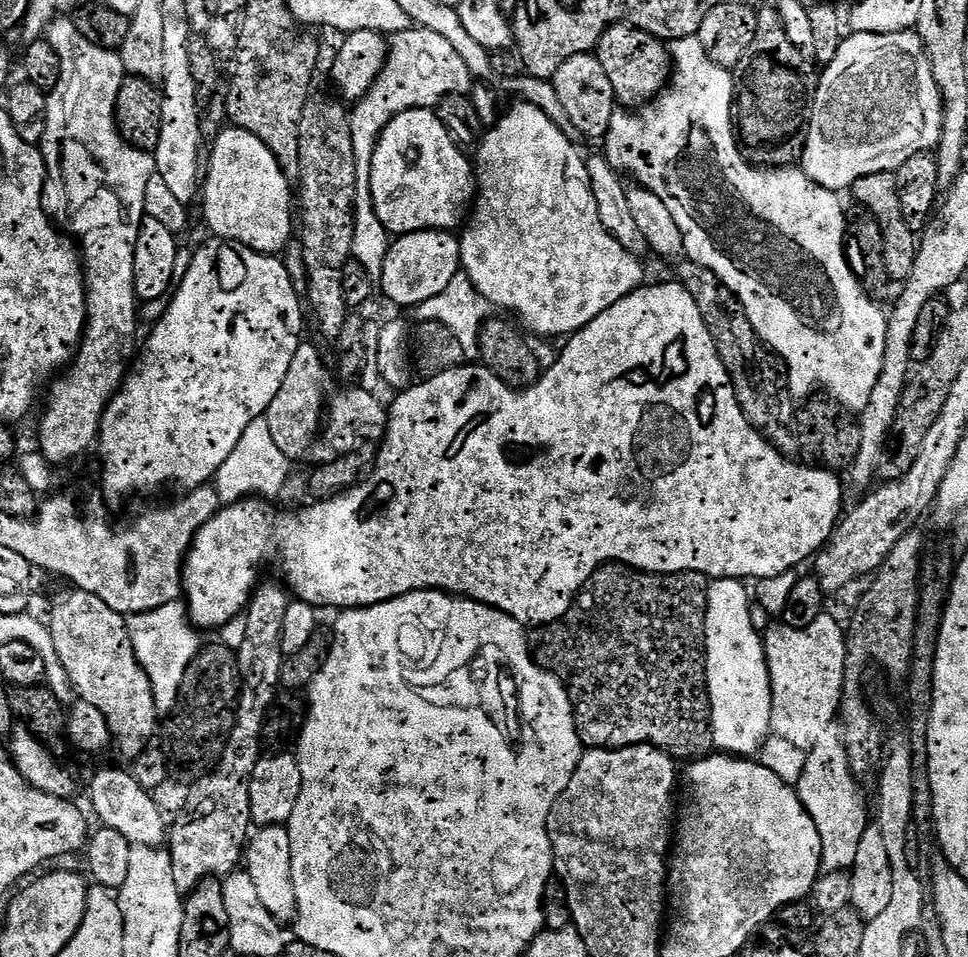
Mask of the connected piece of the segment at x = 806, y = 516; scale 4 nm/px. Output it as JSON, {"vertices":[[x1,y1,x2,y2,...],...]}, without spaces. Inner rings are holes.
{"vertices":[[679,282,671,283,652,285,649,283,647,286,641,286,634,289,626,298,614,302,614,306,610,306,610,310,602,310,602,314,598,314,598,318,594,318,594,322,590,322,582,330,573,332,571,336,567,337,565,344,568,345,561,350,560,357,549,368,547,365,543,369,540,379,535,384,531,384,529,388,517,390,509,386,509,384,503,384,489,368,483,366,477,366,477,368,463,366,438,372,435,376,421,379,419,382,413,383,411,386,403,389,397,395,400,397,393,404,390,404,388,408,388,430,385,432,383,440,379,441,376,463,372,471,359,484,355,484,353,488,346,489,345,492,339,492,337,496,332,496,328,500,309,503,299,510,284,510,288,512,279,512,278,509,271,508,268,505,271,503,264,498,239,500,237,504,229,504,221,507,220,511,214,514,214,518,210,518,210,522,206,526,202,526,202,530,198,530,198,534,192,543,192,549,188,551,188,557,184,560,184,587,182,589,182,596,187,603,188,615,192,624,200,630,203,630,203,628,220,630,236,616,241,615,247,609,248,602,252,599,252,593,258,587,258,581,261,579,261,577,259,578,260,567,263,564,270,563,271,560,277,560,280,563,280,568,284,571,284,577,282,577,283,583,290,589,293,597,299,598,310,605,319,606,320,608,369,608,371,604,381,604,382,602,393,600,399,596,405,596,411,592,435,590,438,592,447,592,453,596,462,596,470,600,477,600,480,604,502,610,508,616,513,616,519,624,524,620,549,620,550,618,555,618,566,607,566,597,571,594,572,588,577,588,580,580,588,577,588,567,598,563,598,558,613,556,614,559,625,562,629,568,636,568,641,572,700,573,718,580,739,580,741,582,747,581,747,576,750,578,749,581,752,582,774,578,778,574,786,574,787,572,799,569,801,567,799,564,803,560,807,560,807,562,811,561,828,544,836,529,836,525,842,519,840,507,844,504,844,488,840,485,839,478,836,477,839,475,835,471,823,466,811,466,812,468,807,468,804,464,795,464,797,462,795,459,785,456,772,444,768,443,764,435,758,432,751,422,747,420,746,414,743,413,742,406,739,405,738,398,735,396,731,374,727,372,722,358,719,357,715,340,711,336,710,330,707,329,706,322,702,322,702,310,698,310,698,302,694,302,694,298,690,298,690,294]]}

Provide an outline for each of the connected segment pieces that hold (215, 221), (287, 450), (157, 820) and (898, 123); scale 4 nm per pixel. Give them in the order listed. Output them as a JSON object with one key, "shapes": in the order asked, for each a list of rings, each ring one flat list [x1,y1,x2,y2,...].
{"shapes":[[[225,127,218,139,211,141,212,157,206,160,206,175,202,180,202,200,204,196,204,220,213,237,245,244,256,252,280,254,294,240,294,188,288,185,289,173,274,158,274,154,254,134,245,128]],[[301,342,294,354,294,362,290,362,286,382,282,382,282,390,278,390,266,413,270,435,274,437,278,450,282,450,290,462,302,459,311,450,320,432,320,415,324,412,324,383,327,380,328,372,324,369,319,350,308,342]],[[104,768,92,780,92,808,100,819,99,823,110,830,118,830,118,834,122,834,122,838,126,838,134,846,159,848,165,843,166,824,164,828,164,816,154,797,156,796,151,791,138,784,133,773,128,770,119,772,116,768]],[[915,30,906,32,895,32,894,34,870,34,869,32,852,32,845,35,842,46,838,46,838,54,834,62,830,62,819,73,816,85,816,94,812,97,810,105,810,115,806,120,806,139,804,142,804,154,802,157,802,167,804,173,816,184,826,190,837,194,851,189,858,178,866,178,866,174,878,174,879,172,895,172,906,162,906,158,914,158,914,154,935,149,940,143,944,133,944,106,940,98,940,90,934,80,934,70,932,60,928,56,928,50,924,45,920,33]]]}

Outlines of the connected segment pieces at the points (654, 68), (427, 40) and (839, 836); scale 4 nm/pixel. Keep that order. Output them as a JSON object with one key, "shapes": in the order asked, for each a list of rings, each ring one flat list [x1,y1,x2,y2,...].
{"shapes":[[[627,22,615,24,602,34,596,43,594,54,598,62,602,62,602,70,606,70,606,78,610,78,610,86,614,86,614,94,621,105,647,105,666,87,670,76,670,52,665,41,649,32,634,28]],[[413,26,391,37,382,74,364,97,355,101,350,112,350,134,354,142,356,167,356,225,352,255,358,262,362,262,362,266,366,266,373,278,379,278,383,274,390,243,390,233,386,226,382,226,374,210,370,190,372,159,382,130,386,130,389,122,406,110,435,109,440,101,448,96,471,93,473,87,472,71,466,66,466,62,462,62,458,50,454,50,454,46,450,46,450,42,442,38,442,34,434,34,434,30]],[[829,734,807,753,805,769,802,771,798,791,800,800,806,806,818,834,822,838,823,871,843,872,851,869,858,855,859,842,870,823,870,808,864,805,857,777,848,760,845,742,839,735]]]}

